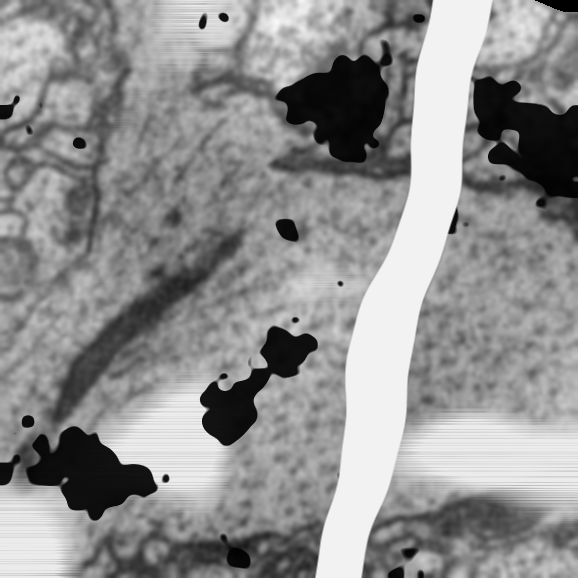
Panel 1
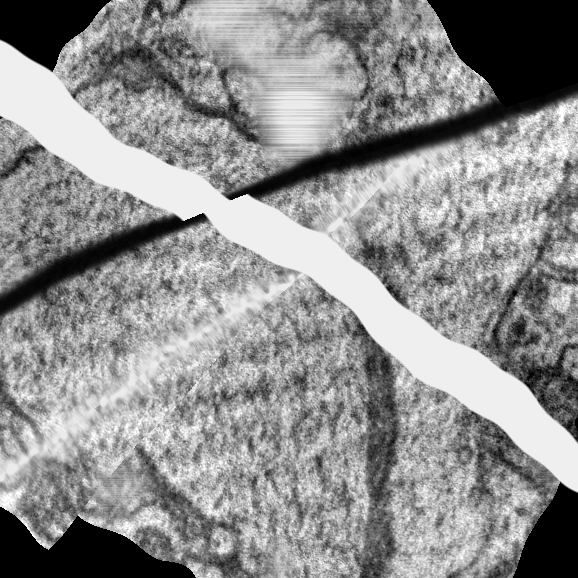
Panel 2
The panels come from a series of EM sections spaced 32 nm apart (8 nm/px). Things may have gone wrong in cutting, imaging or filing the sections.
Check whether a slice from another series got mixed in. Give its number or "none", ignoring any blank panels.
none

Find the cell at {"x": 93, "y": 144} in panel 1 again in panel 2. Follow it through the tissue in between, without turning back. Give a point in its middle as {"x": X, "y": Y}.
{"x": 564, "y": 250}

